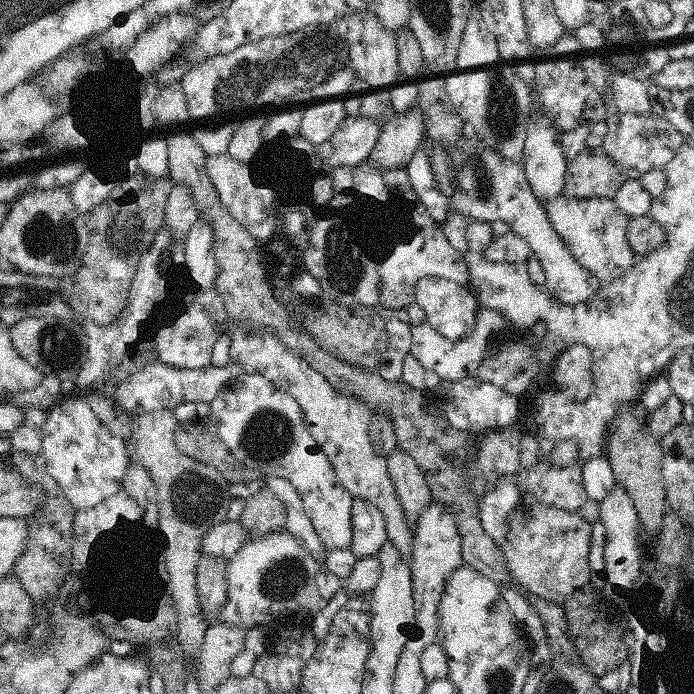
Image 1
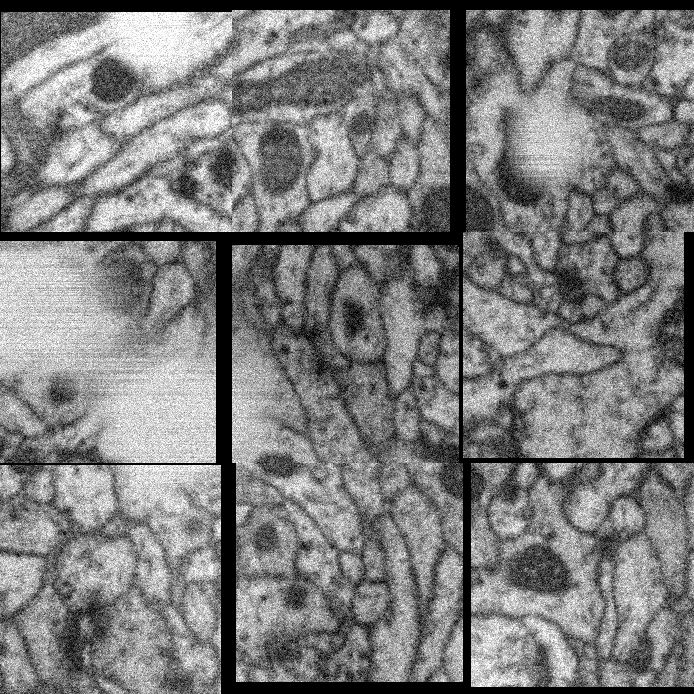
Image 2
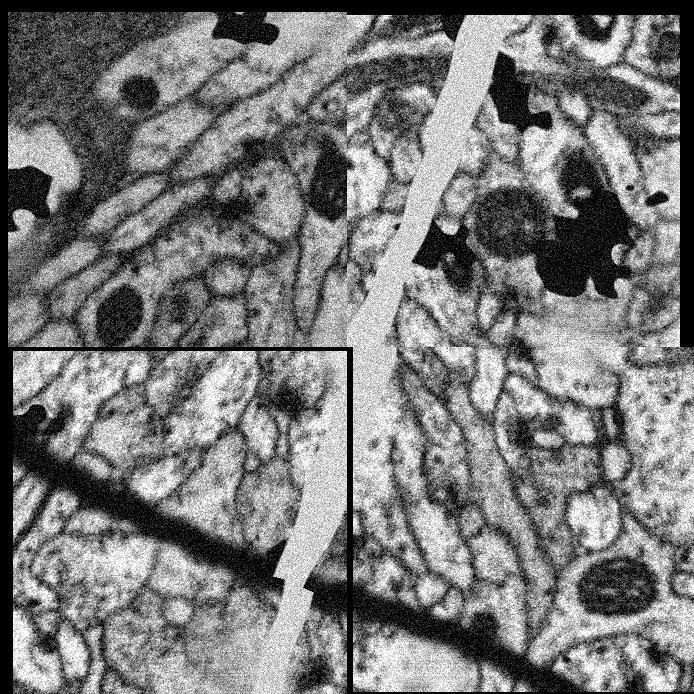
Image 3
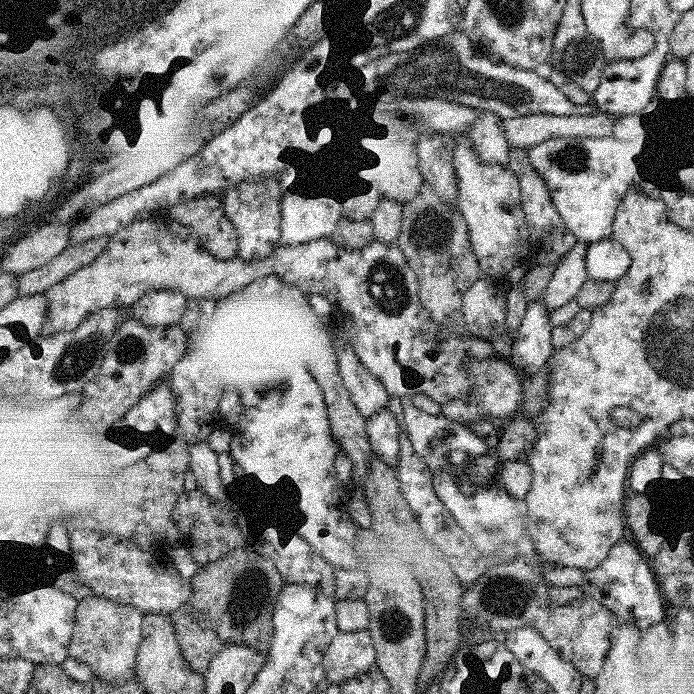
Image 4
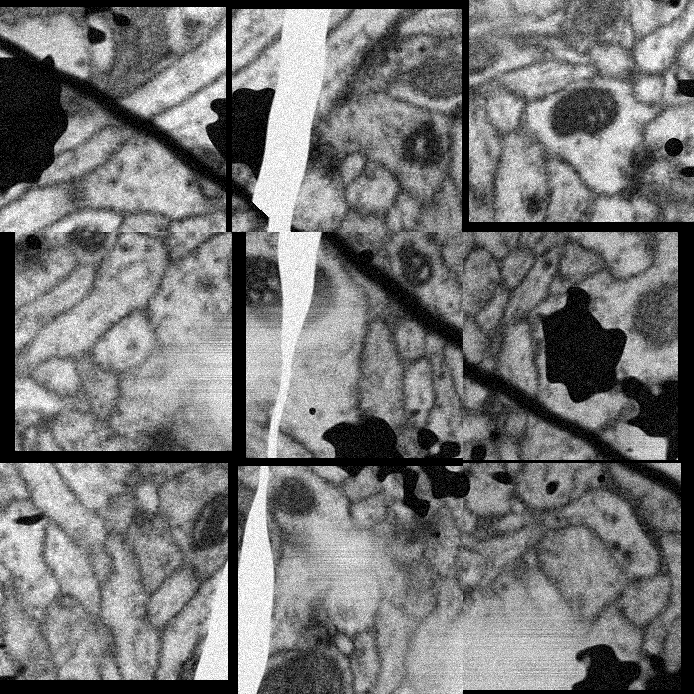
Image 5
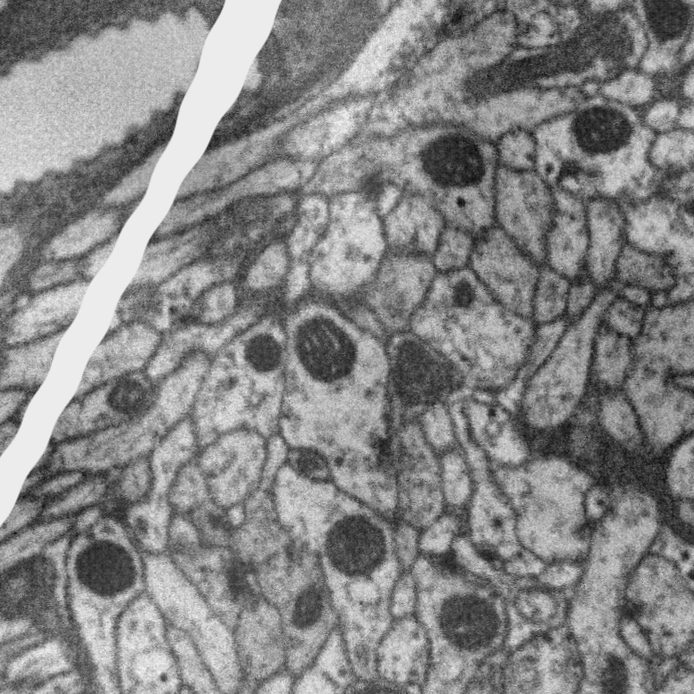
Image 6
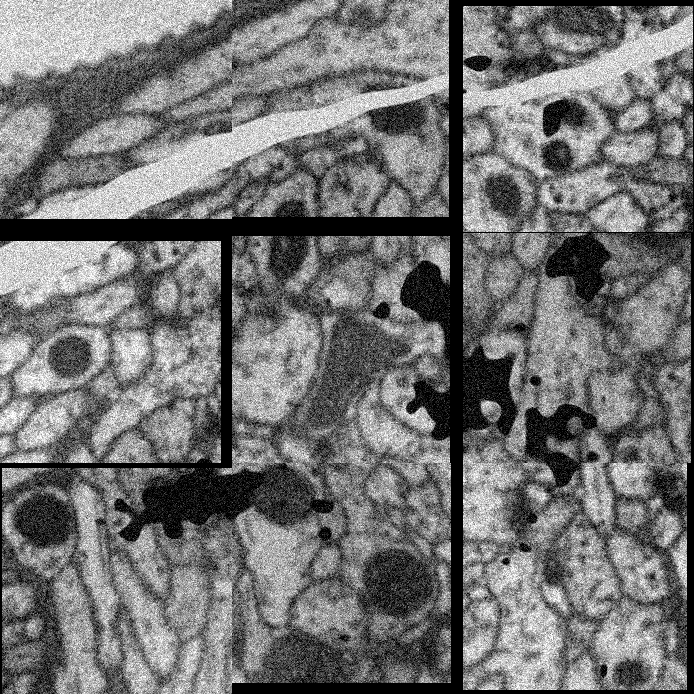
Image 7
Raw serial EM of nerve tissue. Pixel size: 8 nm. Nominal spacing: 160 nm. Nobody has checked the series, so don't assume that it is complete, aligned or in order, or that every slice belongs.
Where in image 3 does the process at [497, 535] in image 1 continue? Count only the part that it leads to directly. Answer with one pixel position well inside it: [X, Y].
[595, 517]

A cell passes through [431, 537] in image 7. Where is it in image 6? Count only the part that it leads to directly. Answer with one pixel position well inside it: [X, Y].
[492, 521]

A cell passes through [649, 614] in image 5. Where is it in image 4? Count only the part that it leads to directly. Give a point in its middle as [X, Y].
[656, 644]

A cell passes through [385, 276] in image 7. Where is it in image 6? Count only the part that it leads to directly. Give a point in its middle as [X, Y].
[488, 345]

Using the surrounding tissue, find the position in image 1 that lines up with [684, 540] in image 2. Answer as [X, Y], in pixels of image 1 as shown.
[671, 516]

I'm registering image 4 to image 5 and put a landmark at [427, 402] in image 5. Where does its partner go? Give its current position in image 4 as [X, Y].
[403, 480]

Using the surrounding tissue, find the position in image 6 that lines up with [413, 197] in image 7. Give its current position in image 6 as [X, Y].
[478, 255]

